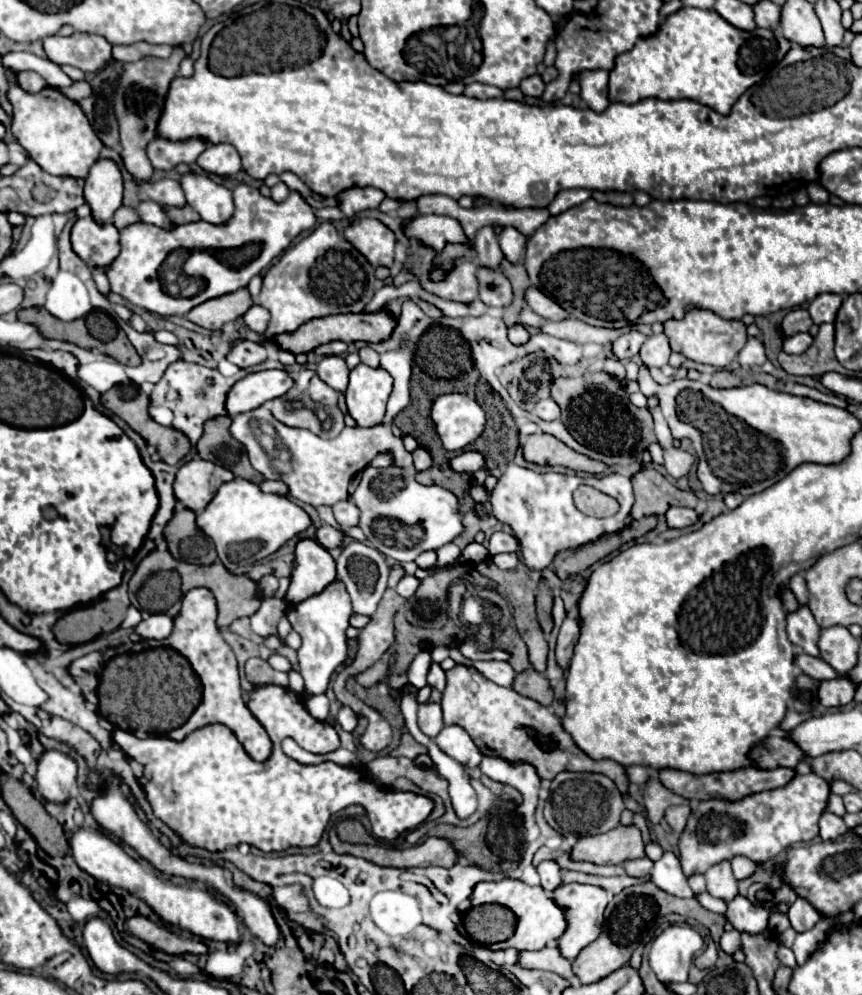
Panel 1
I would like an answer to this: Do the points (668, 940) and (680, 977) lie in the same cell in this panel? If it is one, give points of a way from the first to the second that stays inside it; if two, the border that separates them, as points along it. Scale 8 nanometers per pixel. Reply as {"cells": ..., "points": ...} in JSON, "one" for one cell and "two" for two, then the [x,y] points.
{"cells":"one","points":[[669,960]]}

